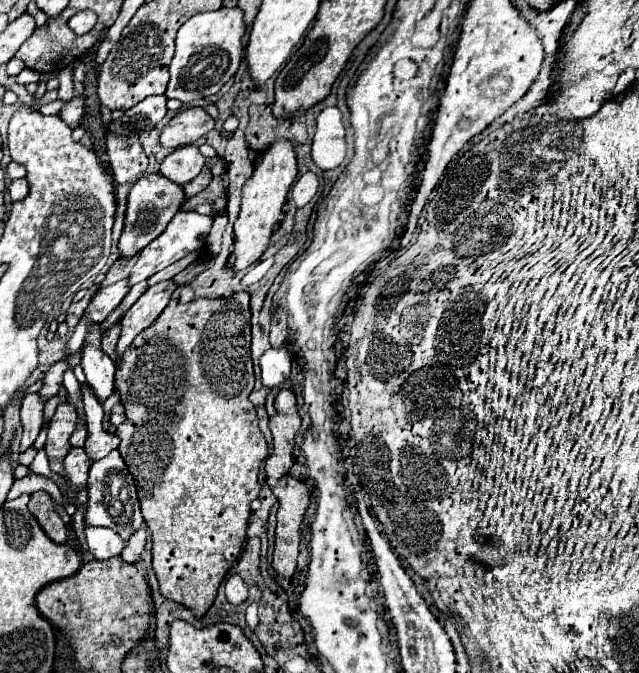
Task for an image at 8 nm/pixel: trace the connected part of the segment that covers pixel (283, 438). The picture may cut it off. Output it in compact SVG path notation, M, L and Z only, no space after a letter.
M281 388L275 398L275 416L271 416L273 452L265 460L267 478L279 480L293 466L295 434L301 426L301 418L295 404L295 394L289 388Z

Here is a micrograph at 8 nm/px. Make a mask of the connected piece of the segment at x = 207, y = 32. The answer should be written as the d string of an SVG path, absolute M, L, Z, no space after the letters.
M219 8L215 12L195 14L189 18L177 32L175 40L175 56L169 64L169 86L165 96L177 98L183 104L191 104L195 100L209 98L217 94L223 84L227 84L243 56L243 36L245 36L245 22L243 12L239 8Z

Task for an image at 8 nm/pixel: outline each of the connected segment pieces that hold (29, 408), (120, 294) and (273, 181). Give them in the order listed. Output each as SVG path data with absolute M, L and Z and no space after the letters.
M27 394L23 398L21 424L23 424L23 436L21 436L19 452L25 452L39 436L41 424L43 424L43 402L41 398L37 398L37 394Z
M119 280L115 284L99 288L97 294L91 298L83 318L79 320L81 328L85 328L89 322L103 322L119 306L119 302L125 298L127 292L129 292L127 280Z
M277 140L273 142L273 148L269 148L257 162L253 176L243 186L243 198L241 198L241 212L235 222L235 262L233 270L245 270L251 264L255 264L263 252L269 246L271 234L275 226L281 222L283 216L283 204L287 200L289 188L293 180L297 178L297 158L293 150L293 142Z

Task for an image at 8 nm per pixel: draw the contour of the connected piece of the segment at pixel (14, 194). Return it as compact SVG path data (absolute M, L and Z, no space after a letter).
M23 178L23 180L13 180L11 186L9 186L9 192L11 192L11 198L13 198L13 200L21 200L21 198L25 198L27 192L29 192L29 184L27 184L27 180L25 180L25 178Z

